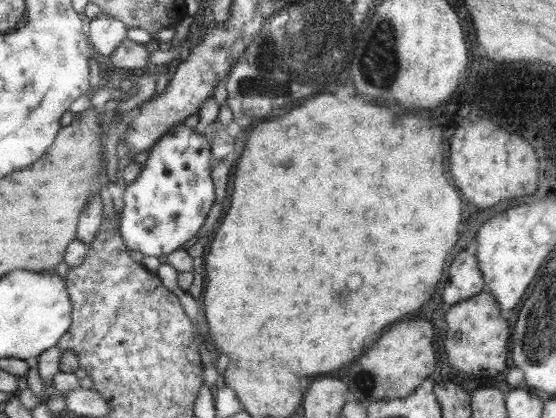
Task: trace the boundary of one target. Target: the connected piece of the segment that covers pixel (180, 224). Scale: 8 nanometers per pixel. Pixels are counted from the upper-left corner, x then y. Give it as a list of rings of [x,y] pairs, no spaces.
[[[182,125],[159,137],[148,158],[143,160],[140,175],[123,189],[119,232],[130,253],[167,256],[196,236],[200,225],[208,219],[208,211],[216,207],[216,179],[212,179],[212,168],[217,161],[212,159],[204,134]]]

